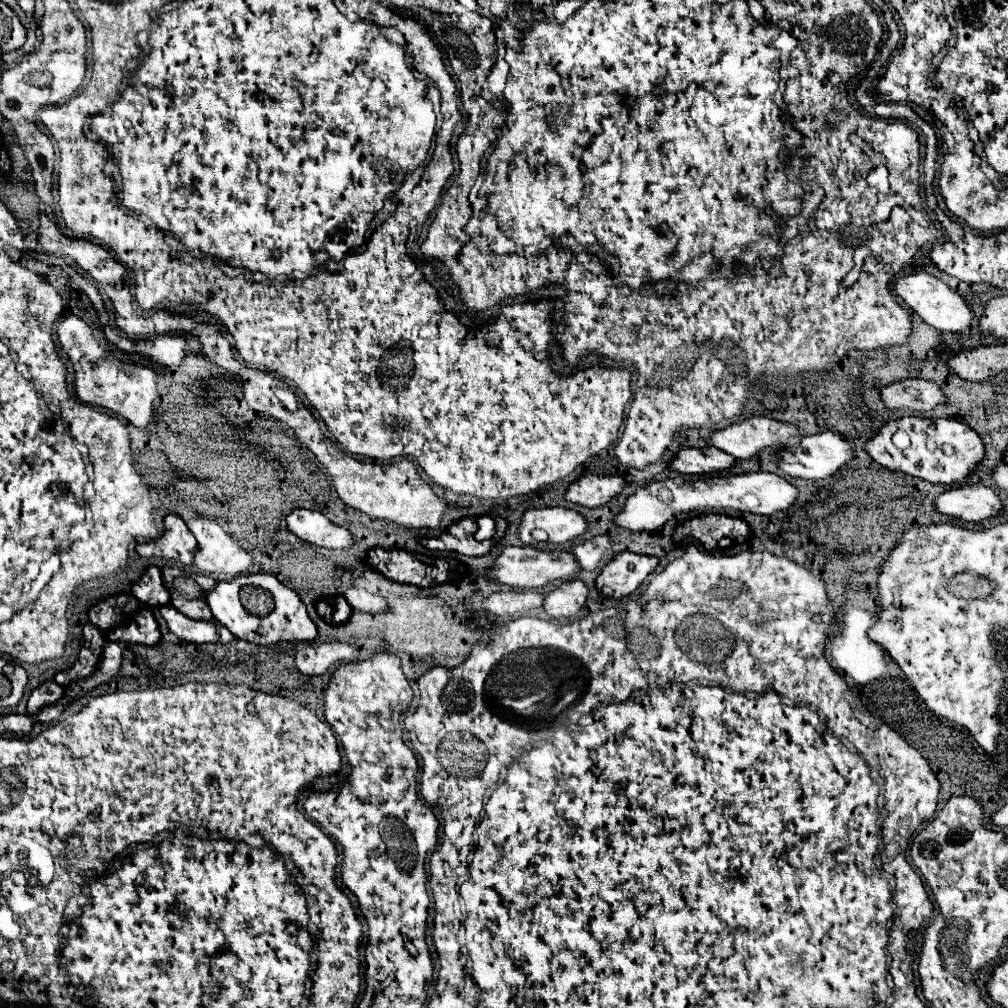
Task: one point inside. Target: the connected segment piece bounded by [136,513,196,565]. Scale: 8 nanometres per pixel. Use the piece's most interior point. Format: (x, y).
(177, 543)

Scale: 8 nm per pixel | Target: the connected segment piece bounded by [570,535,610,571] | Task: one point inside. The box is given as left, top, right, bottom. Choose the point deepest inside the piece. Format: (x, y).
(588, 554)

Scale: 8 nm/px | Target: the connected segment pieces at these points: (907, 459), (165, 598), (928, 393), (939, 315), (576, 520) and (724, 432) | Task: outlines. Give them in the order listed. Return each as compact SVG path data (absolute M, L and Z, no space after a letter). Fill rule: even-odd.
M900 417L886 421L876 433L866 439L866 455L890 471L902 471L912 477L920 477L930 483L960 483L974 467L984 459L984 443L976 431L954 419L928 419L928 417ZM904 429L910 437L908 449L898 449L892 443L892 435Z
M154 565L146 567L142 577L136 583L132 583L130 589L132 589L134 597L138 597L142 603L146 603L150 607L160 607L160 605L170 603L170 593L162 581L162 571Z
M902 379L880 389L880 399L888 409L932 411L938 403L946 403L936 383L926 379Z
M916 271L910 275L898 275L892 283L892 289L898 297L902 297L902 301L918 315L922 317L928 325L940 329L940 331L950 331L950 333L958 333L966 327L970 327L972 321L972 309L966 305L966 301L952 291L942 279L926 273L926 271Z
M562 507L528 509L522 515L518 539L524 545L536 547L538 543L530 537L530 533L532 529L542 529L548 533L548 543L566 543L580 537L586 527L588 527L588 521L572 509L562 509Z
M750 417L718 429L710 435L710 445L736 457L750 459L766 447L780 447L798 441L798 427L768 417Z

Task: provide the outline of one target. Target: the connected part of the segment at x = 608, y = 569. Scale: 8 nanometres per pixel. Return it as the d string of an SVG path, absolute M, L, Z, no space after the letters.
M630 551L616 553L596 577L596 589L602 597L626 597L656 569L658 559L652 555L636 555Z

